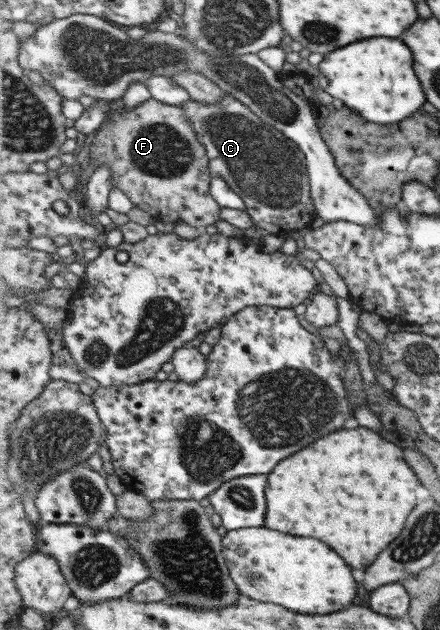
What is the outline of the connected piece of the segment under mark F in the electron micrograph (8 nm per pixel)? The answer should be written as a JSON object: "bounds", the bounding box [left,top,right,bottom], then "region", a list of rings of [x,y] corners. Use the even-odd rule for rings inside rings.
{"bounds":[88,97,223,228],"region":[[[153,97],[134,108],[125,108],[120,103],[111,102],[107,117],[90,145],[88,157],[92,159],[95,169],[109,166],[113,171],[113,186],[121,190],[134,206],[148,212],[156,221],[183,222],[203,228],[223,219],[222,207],[210,193],[210,156],[181,106],[167,105]]]}

